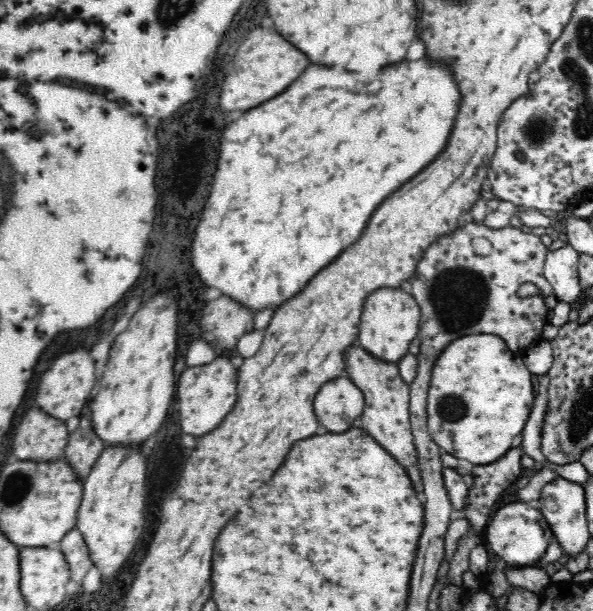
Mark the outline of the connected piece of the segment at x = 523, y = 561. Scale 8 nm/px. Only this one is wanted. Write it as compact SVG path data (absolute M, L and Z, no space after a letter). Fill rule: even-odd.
M516 501L500 508L486 526L486 536L483 543L505 560L510 567L530 567L542 558L546 548L554 541L554 535L544 515L539 510L530 507L527 503Z

